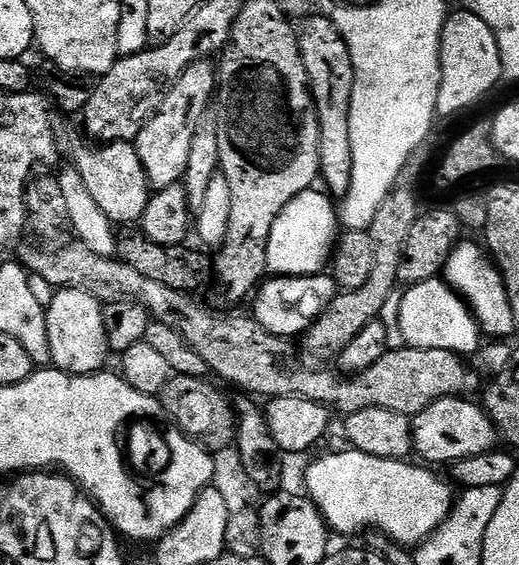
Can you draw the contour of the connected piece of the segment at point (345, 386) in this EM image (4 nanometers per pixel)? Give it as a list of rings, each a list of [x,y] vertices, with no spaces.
[[[73,241],[73,244],[70,245],[69,251],[32,251],[31,248],[25,247],[21,251],[21,256],[19,256],[19,262],[26,271],[38,275],[39,277],[44,277],[46,281],[51,281],[51,285],[55,288],[63,287],[78,287],[84,291],[90,291],[96,299],[101,300],[102,304],[108,305],[110,303],[116,303],[121,300],[132,301],[134,303],[140,303],[146,311],[149,312],[150,316],[156,322],[167,325],[175,333],[179,333],[188,341],[189,344],[195,349],[195,353],[199,353],[199,357],[203,357],[206,368],[210,372],[213,371],[221,379],[226,379],[229,383],[234,383],[235,386],[241,390],[241,393],[248,393],[250,396],[258,397],[257,395],[265,395],[266,400],[278,399],[279,397],[303,397],[307,401],[315,401],[316,403],[322,403],[323,406],[329,408],[330,412],[337,413],[341,411],[342,416],[350,415],[351,413],[359,413],[363,409],[391,409],[391,413],[399,413],[400,415],[414,416],[419,414],[421,411],[427,410],[435,401],[439,401],[443,397],[451,397],[452,395],[461,397],[466,393],[469,393],[469,390],[473,387],[473,375],[474,372],[471,370],[469,372],[469,367],[464,358],[460,355],[456,355],[454,351],[444,351],[443,349],[419,349],[418,347],[403,346],[400,347],[398,351],[390,351],[386,353],[383,357],[379,357],[379,361],[375,361],[375,365],[371,365],[369,369],[363,369],[357,375],[347,375],[344,376],[340,371],[334,369],[329,365],[318,365],[316,362],[310,361],[308,358],[301,359],[302,352],[299,350],[297,352],[296,342],[290,341],[288,339],[283,339],[279,335],[272,335],[267,333],[267,329],[263,329],[263,325],[259,325],[257,320],[250,317],[248,314],[245,315],[216,315],[213,311],[208,311],[201,303],[196,303],[194,296],[192,294],[186,293],[184,291],[176,291],[171,289],[167,285],[159,285],[159,281],[151,281],[149,275],[144,275],[139,273],[139,269],[131,269],[131,265],[118,261],[116,258],[110,257],[108,255],[100,255],[99,253],[91,253],[91,249],[87,248],[80,241]]]

